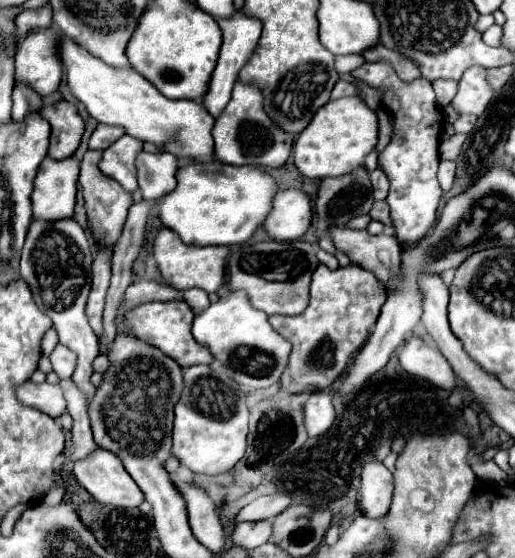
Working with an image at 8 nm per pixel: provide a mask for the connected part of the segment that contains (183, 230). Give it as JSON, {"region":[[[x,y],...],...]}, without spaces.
{"region":[[[193,161],[177,169],[177,187],[161,197],[157,217],[163,227],[175,231],[185,245],[237,245],[245,243],[263,223],[275,193],[275,181],[259,167]]]}

